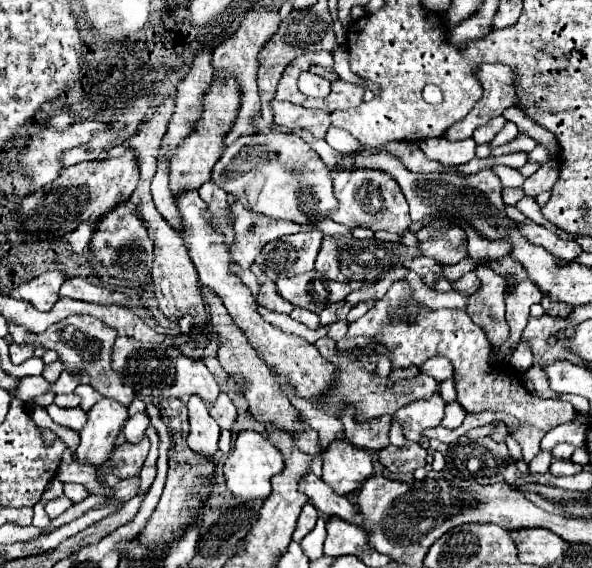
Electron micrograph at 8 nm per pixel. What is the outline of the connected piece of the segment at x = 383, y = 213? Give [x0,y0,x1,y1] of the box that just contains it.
[328,166,412,234]

